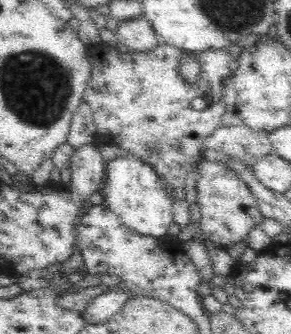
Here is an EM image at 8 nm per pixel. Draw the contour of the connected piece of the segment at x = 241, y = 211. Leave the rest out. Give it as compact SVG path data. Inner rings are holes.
M203 157L195 168L197 168L195 203L199 206L199 213L202 215L200 229L203 237L225 249L237 243L245 243L249 231L266 218L250 187L222 160L210 161Z

